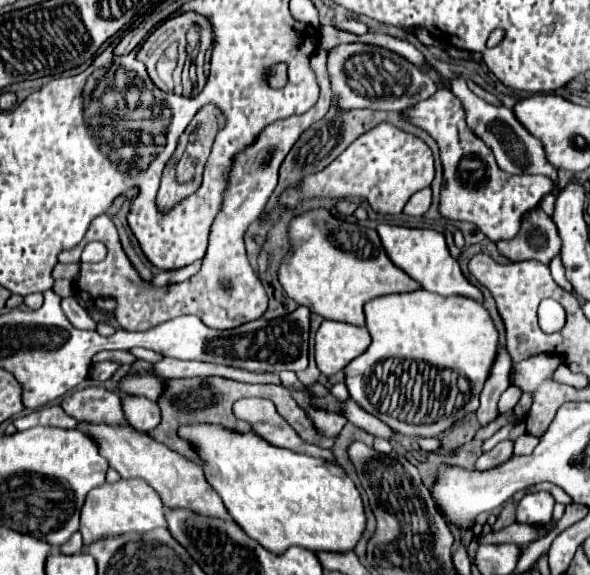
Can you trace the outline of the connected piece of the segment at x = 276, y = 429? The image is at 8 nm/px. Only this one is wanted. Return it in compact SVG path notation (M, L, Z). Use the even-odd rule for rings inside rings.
M241 398L233 404L235 416L241 420L247 420L253 426L253 432L259 436L267 438L269 444L299 452L299 454L309 454L317 458L331 460L333 454L331 450L319 448L315 444L307 444L299 434L277 414L275 404L265 398Z

